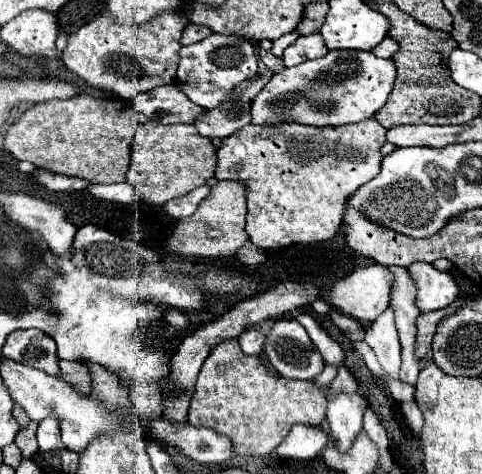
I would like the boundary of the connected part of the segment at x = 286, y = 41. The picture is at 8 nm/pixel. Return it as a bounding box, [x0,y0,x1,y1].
[271,32,297,58]

